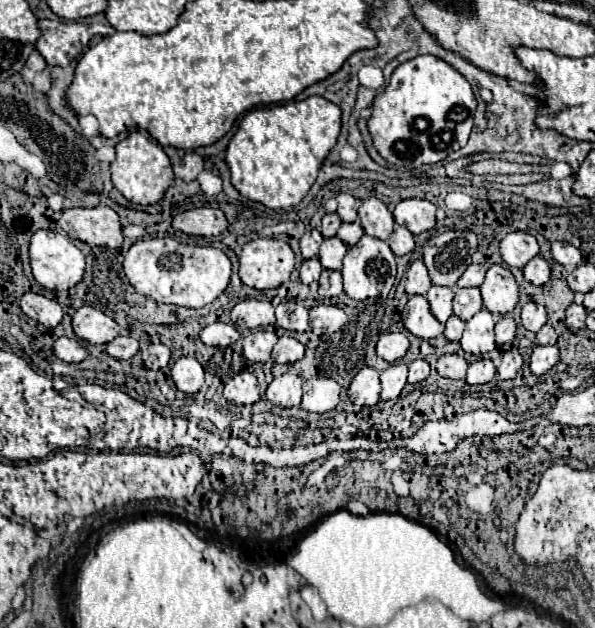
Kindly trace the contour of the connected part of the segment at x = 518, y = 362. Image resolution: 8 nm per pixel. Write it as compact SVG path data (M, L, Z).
M507 350L507 352L503 354L501 366L497 368L497 376L499 376L501 380L515 378L517 372L521 370L521 366L523 366L523 358L521 358L521 354L519 354L517 350Z

